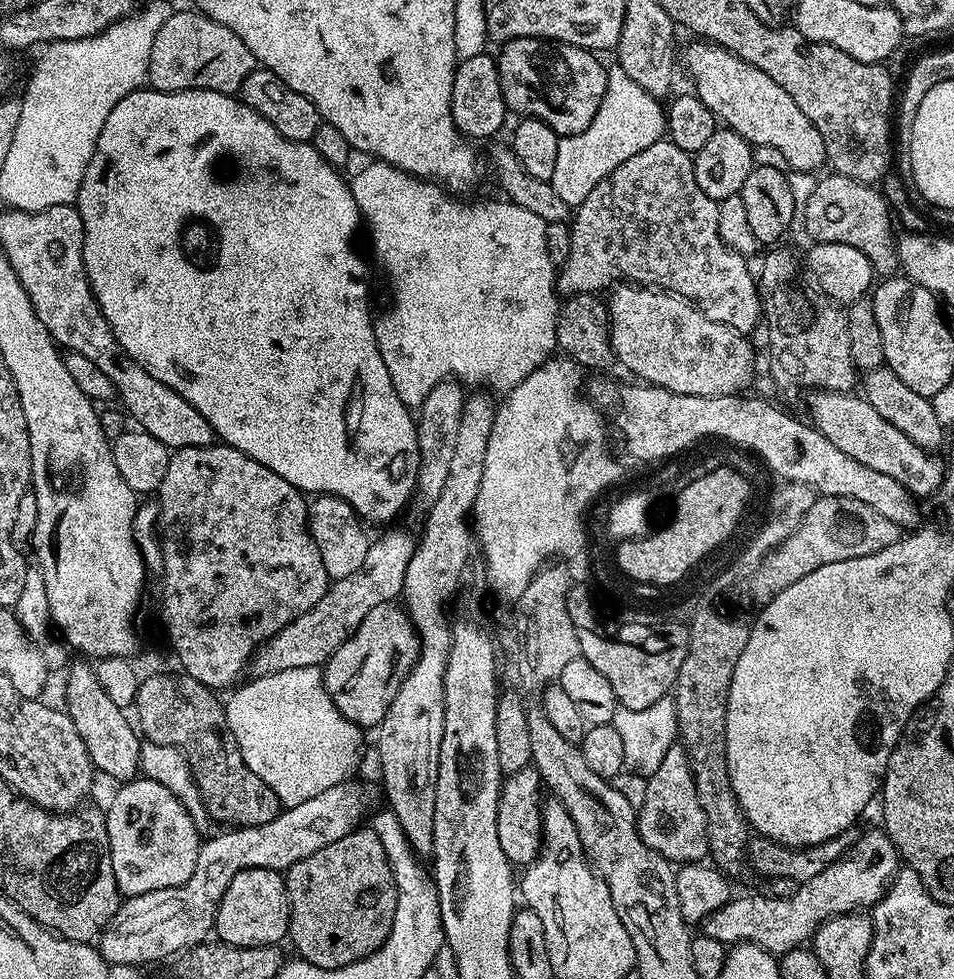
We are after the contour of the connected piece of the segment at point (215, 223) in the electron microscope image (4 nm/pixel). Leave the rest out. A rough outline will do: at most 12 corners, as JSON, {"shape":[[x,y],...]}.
{"shape":[[126,94],[75,206],[121,350],[301,492],[413,499],[349,181]]}

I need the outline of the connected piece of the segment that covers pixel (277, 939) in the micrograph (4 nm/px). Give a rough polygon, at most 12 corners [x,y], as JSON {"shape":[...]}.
{"shape":[[265,868],[234,874],[216,911],[219,943],[288,936],[288,885]]}

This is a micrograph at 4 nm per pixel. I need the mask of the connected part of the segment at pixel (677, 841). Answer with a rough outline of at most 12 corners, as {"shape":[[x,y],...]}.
{"shape":[[673,746],[647,777],[636,825],[673,865],[708,856],[692,767]]}

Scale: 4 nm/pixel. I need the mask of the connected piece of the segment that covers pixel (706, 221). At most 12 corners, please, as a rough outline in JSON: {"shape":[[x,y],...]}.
{"shape":[[662,138],[570,220],[555,285],[621,282],[752,334],[762,293]]}

